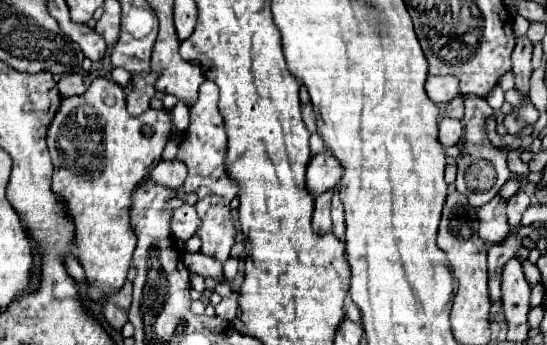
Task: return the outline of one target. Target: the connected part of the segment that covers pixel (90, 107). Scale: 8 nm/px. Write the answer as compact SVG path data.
M97 76L83 96L65 98L49 126L47 146L55 164L51 188L67 202L75 220L77 258L85 268L93 300L103 300L127 280L137 244L129 224L131 192L161 160L171 126L169 110L149 108L143 118L129 116L123 88L105 76Z

